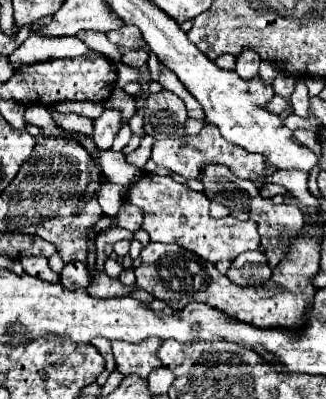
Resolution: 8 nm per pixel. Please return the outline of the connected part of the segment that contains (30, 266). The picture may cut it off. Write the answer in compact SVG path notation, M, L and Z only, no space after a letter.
M21 257L19 261L21 261L21 265L23 265L23 269L25 269L27 275L43 279L43 281L59 281L59 275L55 275L49 269L45 257Z

